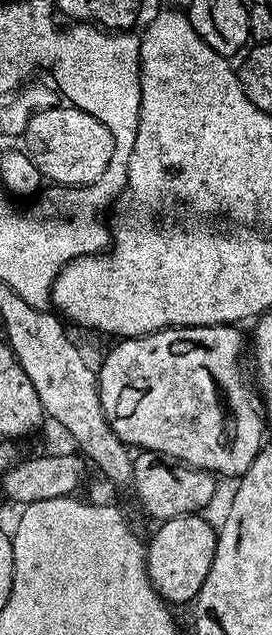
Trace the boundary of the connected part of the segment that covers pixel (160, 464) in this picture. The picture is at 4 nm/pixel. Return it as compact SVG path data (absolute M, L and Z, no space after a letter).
M140 451L134 457L133 463L135 466L135 475L133 477L135 496L139 499L140 506L155 519L155 522L162 522L169 518L177 518L178 516L194 516L207 510L203 508L209 507L215 500L216 477L212 473L200 468L190 468L188 464L168 462L157 452Z

